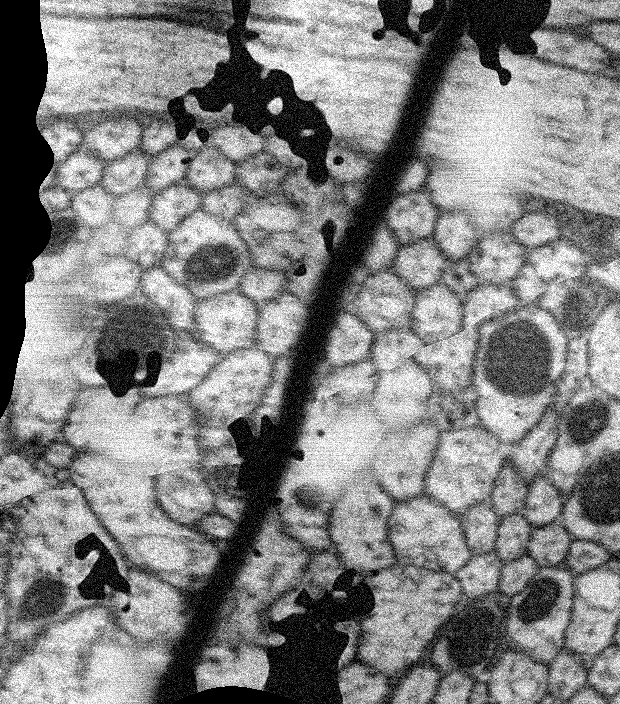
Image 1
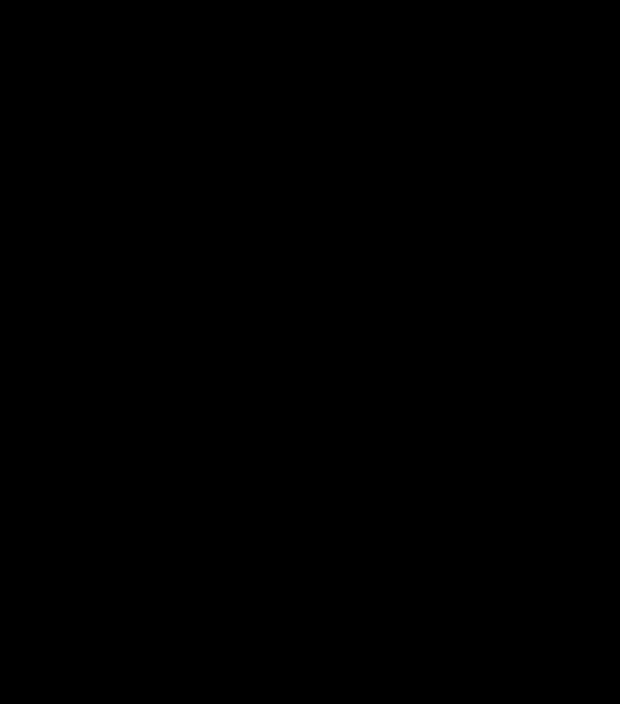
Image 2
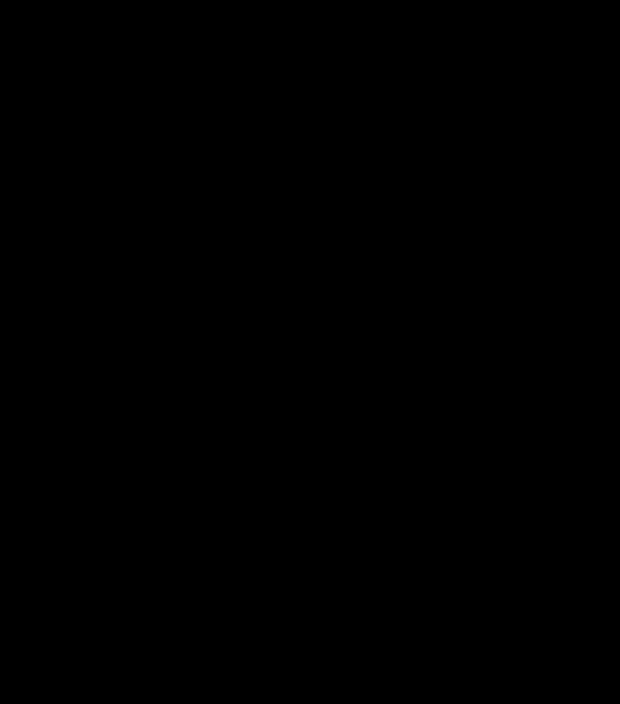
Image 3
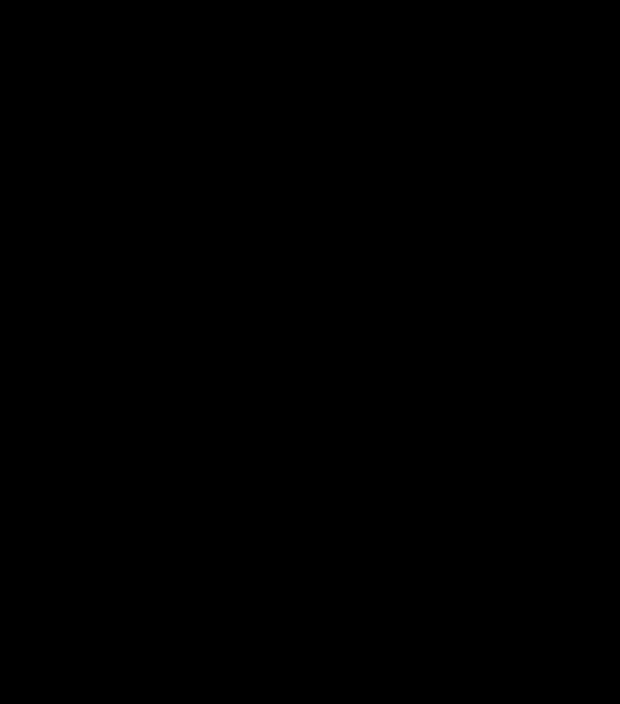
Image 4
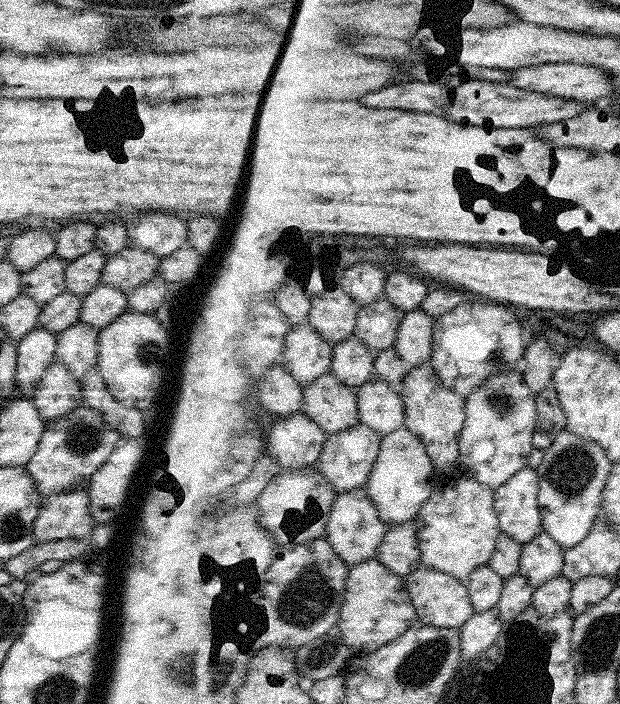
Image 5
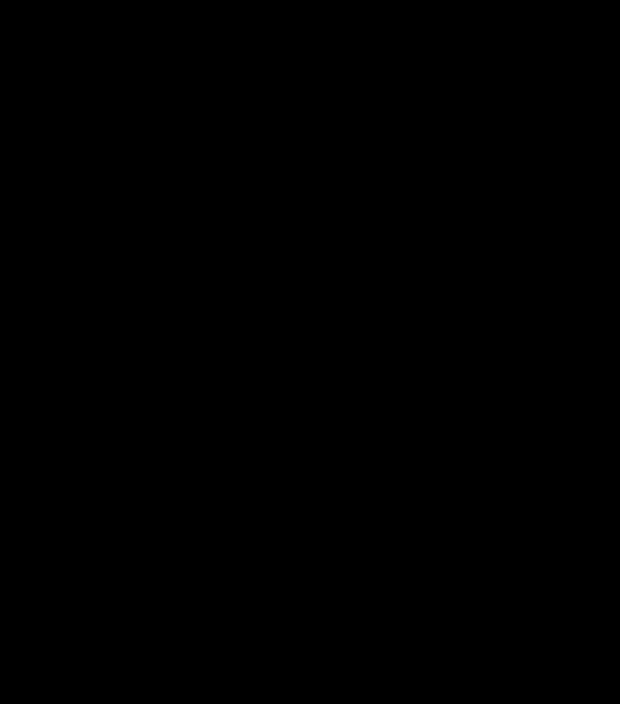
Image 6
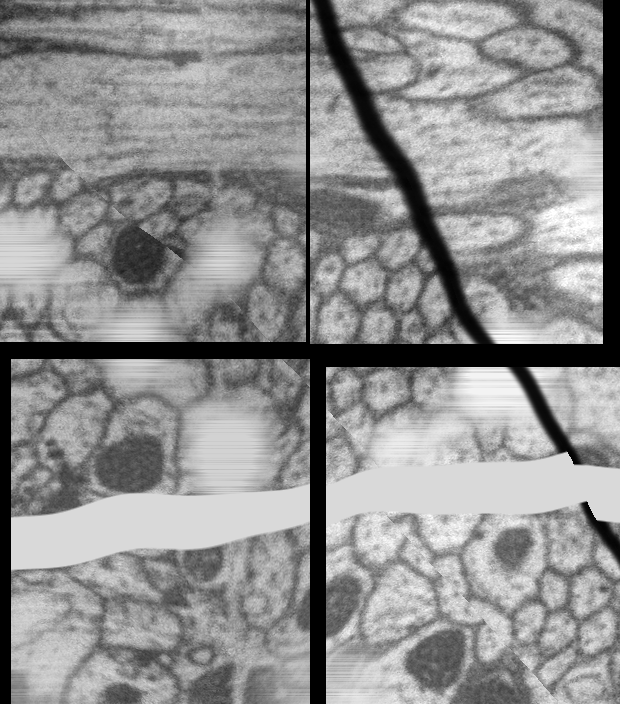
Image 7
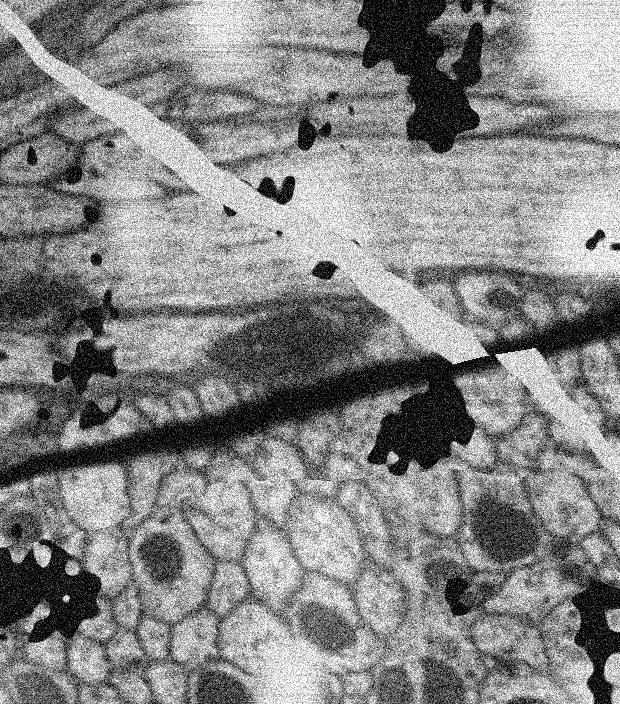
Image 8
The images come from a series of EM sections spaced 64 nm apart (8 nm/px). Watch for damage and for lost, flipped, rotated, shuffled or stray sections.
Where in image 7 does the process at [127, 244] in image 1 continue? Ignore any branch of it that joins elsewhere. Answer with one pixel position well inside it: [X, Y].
[27, 293]

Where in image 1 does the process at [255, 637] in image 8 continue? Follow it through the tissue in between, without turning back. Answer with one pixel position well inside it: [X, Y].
[357, 530]

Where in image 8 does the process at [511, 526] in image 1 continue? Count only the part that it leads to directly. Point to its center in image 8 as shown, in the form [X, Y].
[124, 650]

